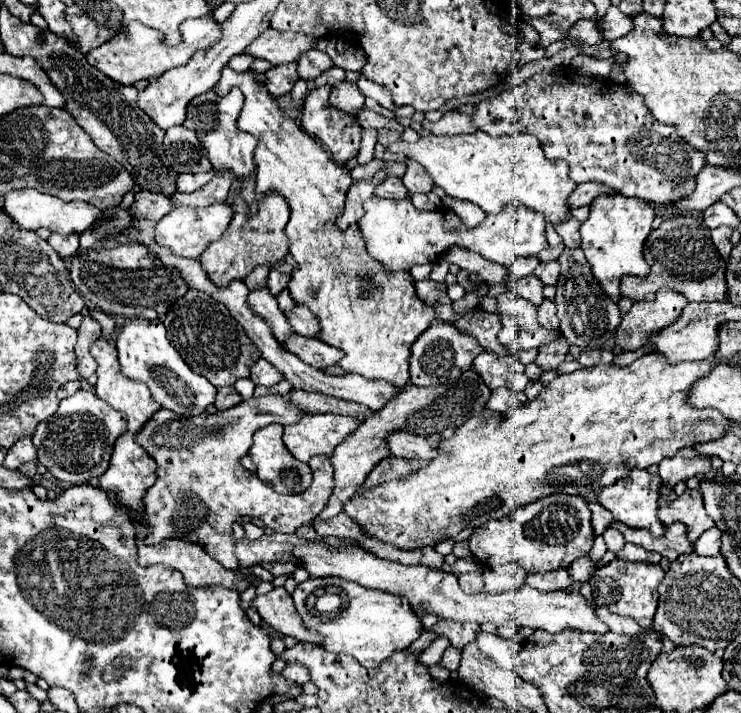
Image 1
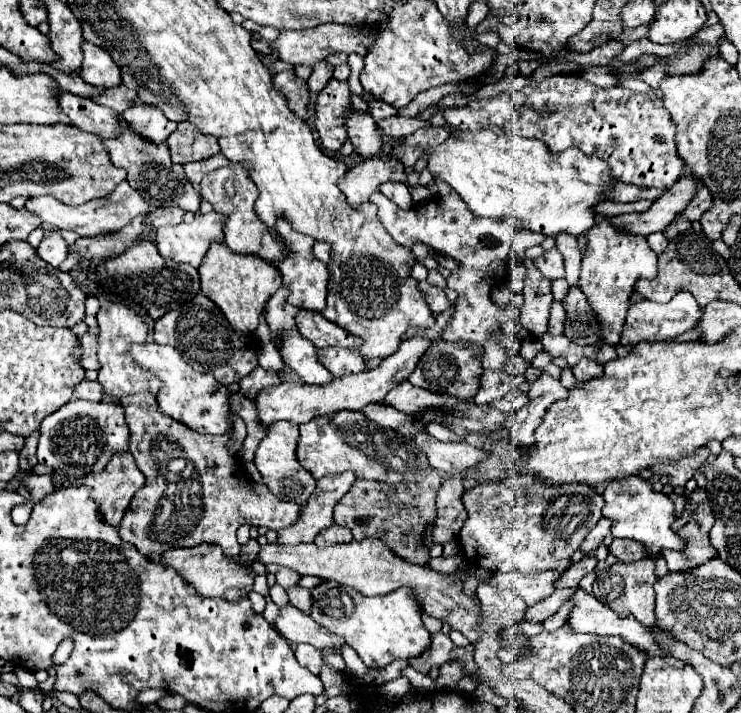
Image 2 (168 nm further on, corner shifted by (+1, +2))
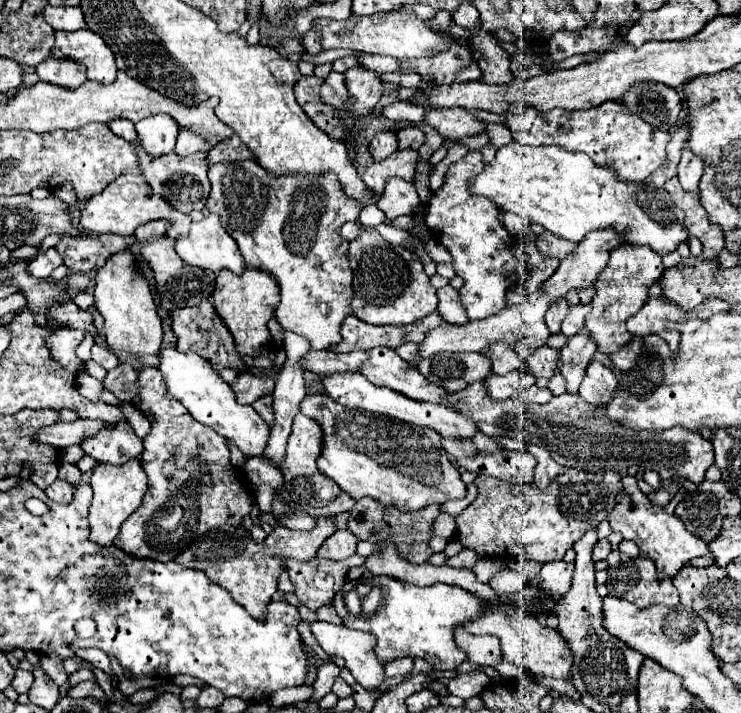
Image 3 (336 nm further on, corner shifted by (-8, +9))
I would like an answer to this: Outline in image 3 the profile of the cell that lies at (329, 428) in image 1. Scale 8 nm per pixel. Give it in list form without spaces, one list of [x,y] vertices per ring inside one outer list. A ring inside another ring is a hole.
[[[307,395],[301,403],[301,413],[315,419],[325,433],[323,453],[317,461],[319,471],[353,499],[371,497],[399,511],[419,511],[427,505],[443,505],[449,499],[465,497],[465,483],[459,479],[459,471],[449,461],[435,431],[385,415],[349,409],[327,395]]]

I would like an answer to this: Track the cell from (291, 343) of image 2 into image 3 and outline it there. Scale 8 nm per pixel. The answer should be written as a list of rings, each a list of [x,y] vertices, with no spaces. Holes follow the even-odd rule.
[[[335,373],[335,375],[329,375],[329,377],[323,377],[323,387],[325,387],[325,391],[327,391],[327,395],[331,399],[335,399],[337,403],[341,403],[345,407],[359,407],[359,409],[365,409],[365,411],[389,415],[389,417],[401,419],[405,423],[413,423],[413,425],[421,425],[421,427],[433,429],[441,437],[449,437],[449,439],[473,439],[473,435],[479,433],[479,427],[475,425],[475,421],[467,419],[463,413],[453,411],[449,407],[443,407],[443,405],[415,403],[413,399],[405,399],[405,395],[399,395],[397,391],[375,387],[361,373],[355,373],[355,375]]]

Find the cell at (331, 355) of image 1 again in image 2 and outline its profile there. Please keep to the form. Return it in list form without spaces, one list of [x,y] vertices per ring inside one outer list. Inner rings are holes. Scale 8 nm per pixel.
[[[338,346],[318,348],[318,360],[320,364],[330,370],[332,376],[348,376],[364,372],[364,358],[360,358],[358,352]]]

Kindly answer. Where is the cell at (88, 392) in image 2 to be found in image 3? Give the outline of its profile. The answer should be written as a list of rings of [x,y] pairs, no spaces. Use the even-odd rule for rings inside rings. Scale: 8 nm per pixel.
[[[119,365],[115,369],[111,369],[105,377],[103,387],[109,389],[115,397],[119,397],[121,401],[135,401],[139,397],[139,387],[137,387],[137,377],[139,371],[135,371],[133,367],[127,365]]]

